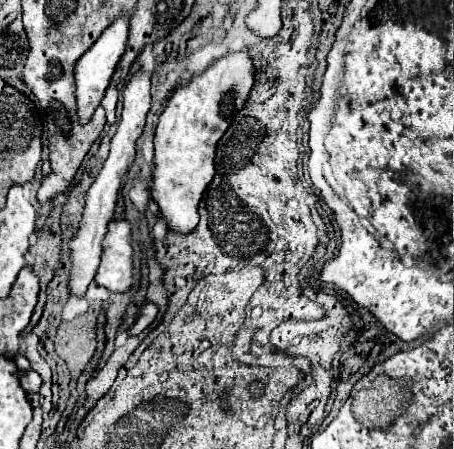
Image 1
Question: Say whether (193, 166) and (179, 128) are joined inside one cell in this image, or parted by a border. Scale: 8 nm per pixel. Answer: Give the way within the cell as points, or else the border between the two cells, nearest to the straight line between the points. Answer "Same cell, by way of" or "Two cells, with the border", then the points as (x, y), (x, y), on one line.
Same cell, by way of (176, 150)

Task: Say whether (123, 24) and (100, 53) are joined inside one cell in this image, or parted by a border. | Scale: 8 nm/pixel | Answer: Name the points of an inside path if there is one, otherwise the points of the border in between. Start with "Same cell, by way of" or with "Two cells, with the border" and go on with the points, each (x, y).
Same cell, by way of (114, 39)

